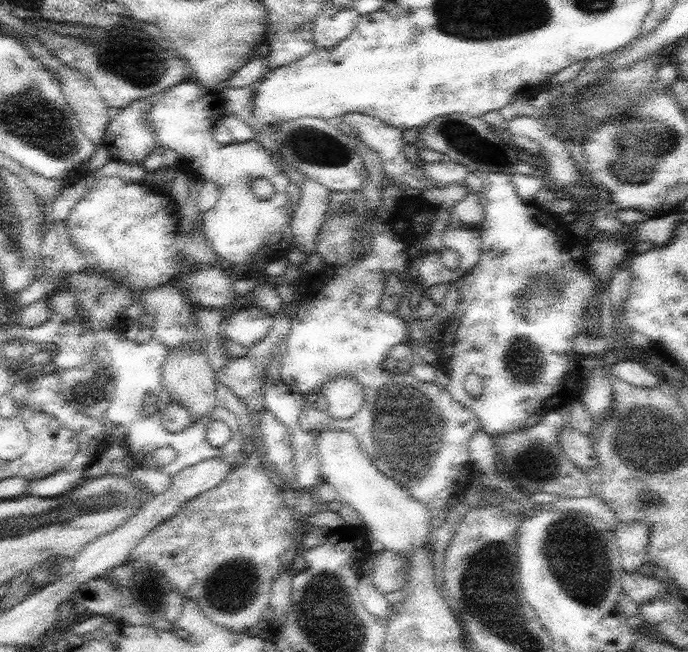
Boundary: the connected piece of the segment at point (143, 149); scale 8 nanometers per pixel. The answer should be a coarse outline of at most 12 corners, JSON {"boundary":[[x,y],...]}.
{"boundary":[[153,98],[122,108],[107,126],[112,161],[142,166],[159,146]]}

